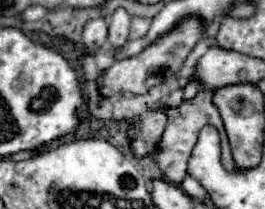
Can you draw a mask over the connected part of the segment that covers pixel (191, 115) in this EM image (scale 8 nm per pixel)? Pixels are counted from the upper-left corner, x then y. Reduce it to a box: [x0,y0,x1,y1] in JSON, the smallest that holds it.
[155,90,235,184]

